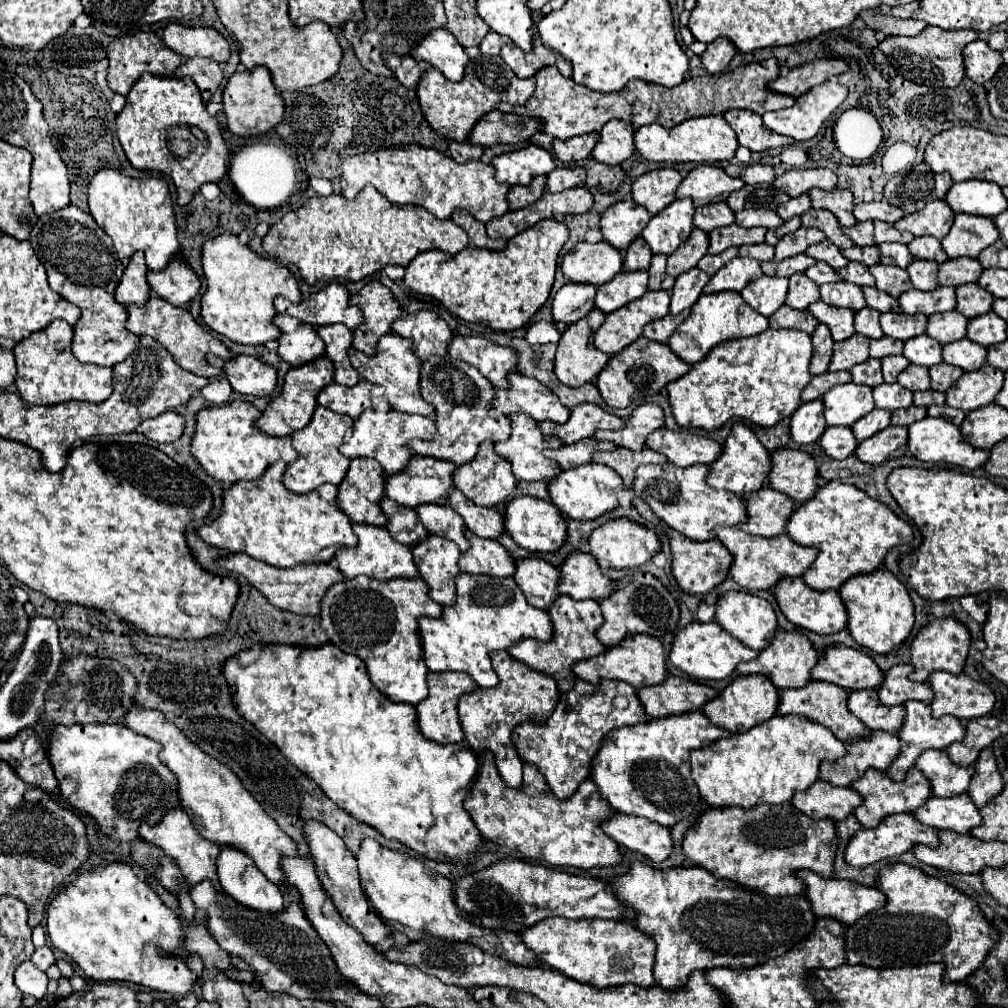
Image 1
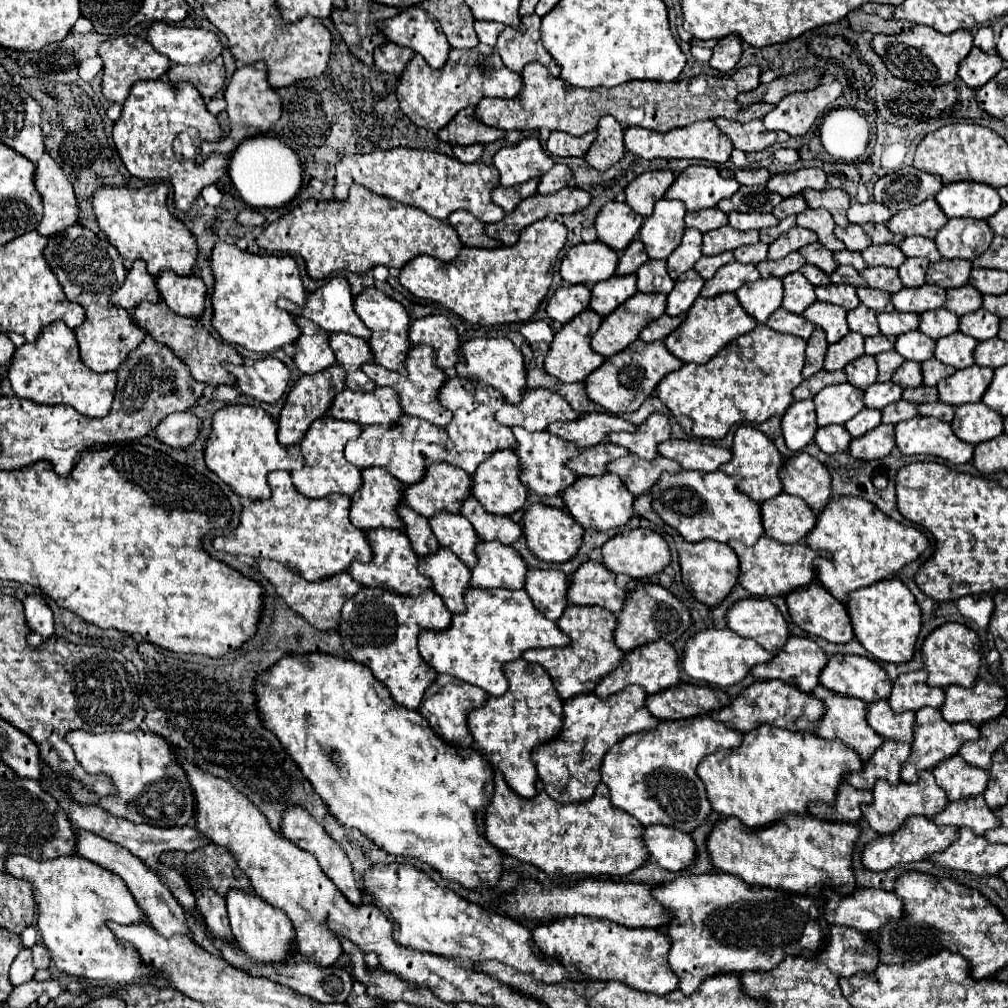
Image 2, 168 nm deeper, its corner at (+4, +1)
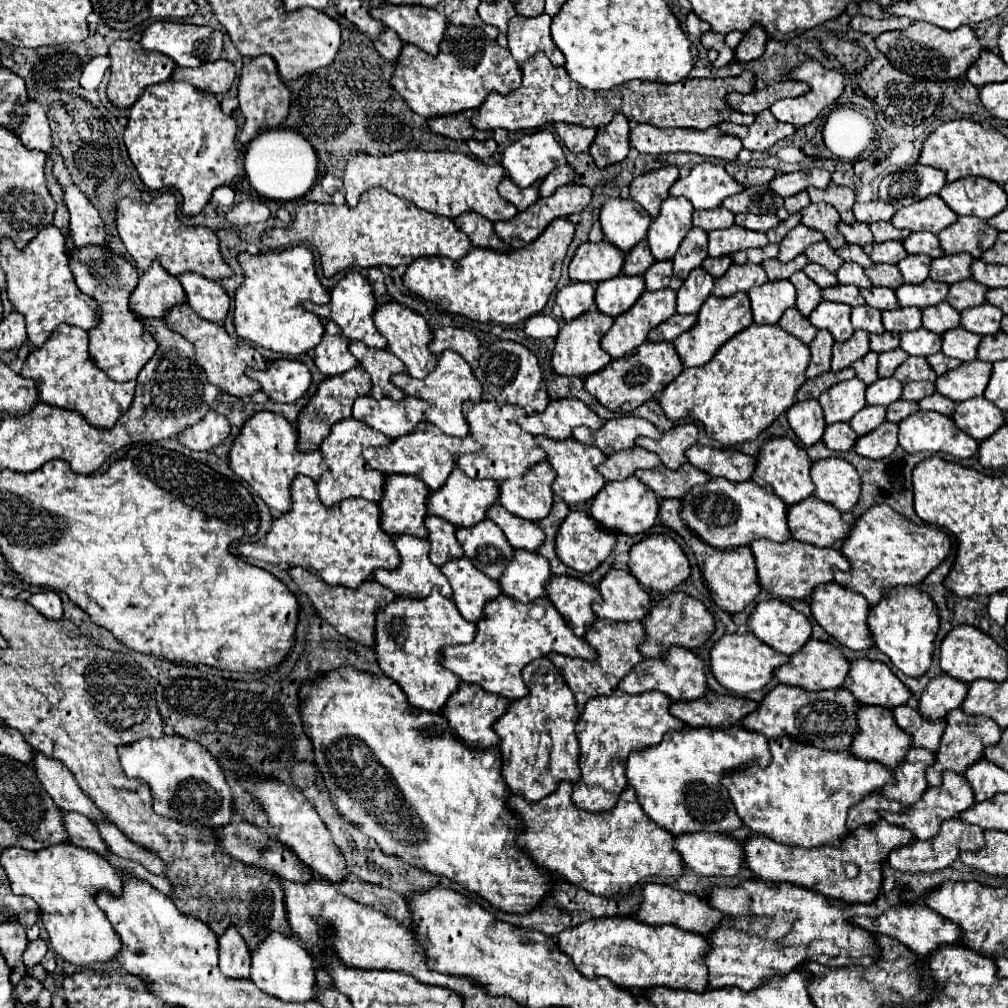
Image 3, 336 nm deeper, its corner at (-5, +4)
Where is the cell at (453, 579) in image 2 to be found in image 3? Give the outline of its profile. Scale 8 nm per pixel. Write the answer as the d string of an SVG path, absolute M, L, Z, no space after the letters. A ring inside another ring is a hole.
M467 558L443 564L441 572L453 586L453 602L469 622L479 622L485 616L483 606L501 594L499 582L479 572Z

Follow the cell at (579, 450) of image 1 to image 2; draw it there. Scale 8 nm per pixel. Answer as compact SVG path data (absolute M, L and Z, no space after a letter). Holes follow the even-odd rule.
M602 441L602 445L594 445L594 449L584 449L578 457L570 459L568 465L578 475L602 475L606 473L606 465L610 461L624 455L628 455L628 449Z

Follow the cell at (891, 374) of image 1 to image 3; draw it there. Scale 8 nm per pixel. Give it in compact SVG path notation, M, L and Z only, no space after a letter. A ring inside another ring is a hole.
M897 348L897 350L891 350L891 352L883 352L879 354L879 378L887 378L887 376L893 376L893 372L897 370L899 364L903 364L907 360L907 354Z

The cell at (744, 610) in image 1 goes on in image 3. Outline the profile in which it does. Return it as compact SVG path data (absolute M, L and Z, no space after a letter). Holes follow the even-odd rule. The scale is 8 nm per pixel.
M781 600L759 602L749 618L749 630L781 654L795 654L811 638L807 616Z

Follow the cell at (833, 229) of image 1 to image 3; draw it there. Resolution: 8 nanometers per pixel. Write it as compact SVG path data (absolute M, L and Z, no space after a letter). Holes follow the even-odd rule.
M809 204L803 212L801 212L801 224L819 230L825 234L825 240L829 246L833 246L833 250L841 248L845 244L845 238L839 234L837 224L839 224L839 214L833 206L829 204Z

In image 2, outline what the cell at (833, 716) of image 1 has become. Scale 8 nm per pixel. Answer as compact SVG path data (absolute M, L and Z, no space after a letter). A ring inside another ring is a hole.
M818 685L814 689L812 697L822 701L822 705L824 705L824 715L818 721L818 725L814 727L814 735L818 735L822 739L838 739L844 745L852 747L862 757L862 761L870 759L870 755L876 751L876 747L882 745L884 737L874 733L874 729L870 729L870 725L866 723L866 701L858 701L854 697L842 697L840 693L830 693L830 689L826 689L824 685Z

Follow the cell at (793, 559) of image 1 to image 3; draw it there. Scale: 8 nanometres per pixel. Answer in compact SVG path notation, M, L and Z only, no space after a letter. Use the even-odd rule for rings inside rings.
M755 540L751 544L751 550L757 560L757 574L759 582L765 590L769 590L777 598L793 598L793 600L805 600L813 594L813 590L821 584L833 582L833 568L841 566L841 572L849 572L849 560L835 548L815 548L811 544L803 544L799 540L787 540L783 544L767 542L767 540Z

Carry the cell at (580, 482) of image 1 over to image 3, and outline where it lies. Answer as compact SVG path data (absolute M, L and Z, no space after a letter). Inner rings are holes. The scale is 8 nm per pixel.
M631 476L621 482L607 482L607 486L595 496L595 500L591 500L591 516L613 534L635 536L655 526L659 514L659 502L661 500L649 486L643 486L643 482Z

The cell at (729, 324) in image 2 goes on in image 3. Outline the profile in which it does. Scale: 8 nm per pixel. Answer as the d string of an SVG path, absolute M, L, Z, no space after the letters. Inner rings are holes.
M745 292L733 294L729 298L719 298L719 296L711 294L705 300L705 304L701 306L701 310L699 310L697 324L691 330L687 330L685 334L681 334L673 344L677 348L677 354L679 354L681 362L687 368L691 368L691 366L703 366L703 364L707 364L715 356L715 352L729 338L733 338L737 332L745 330L751 322L753 322L753 316L751 316L751 308L749 308L749 296Z

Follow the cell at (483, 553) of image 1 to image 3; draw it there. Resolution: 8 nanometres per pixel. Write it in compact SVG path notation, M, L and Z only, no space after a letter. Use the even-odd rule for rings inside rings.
M515 550L515 558L503 572L499 584L505 596L511 596L519 602L533 602L545 598L547 582L551 578L549 562L537 552Z

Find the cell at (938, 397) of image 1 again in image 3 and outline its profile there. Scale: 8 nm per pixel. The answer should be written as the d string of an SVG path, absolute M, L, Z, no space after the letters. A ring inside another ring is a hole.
M907 382L907 384L903 384L903 394L901 394L901 398L903 398L903 400L919 402L921 398L931 396L931 394L935 394L933 382Z

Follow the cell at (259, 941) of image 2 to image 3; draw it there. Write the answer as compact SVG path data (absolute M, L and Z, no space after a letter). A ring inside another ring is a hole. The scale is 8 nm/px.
M271 934L259 950L251 954L251 980L265 992L285 1002L309 1002L317 998L315 986L315 964L313 956L299 946L295 938L285 938L283 934Z

